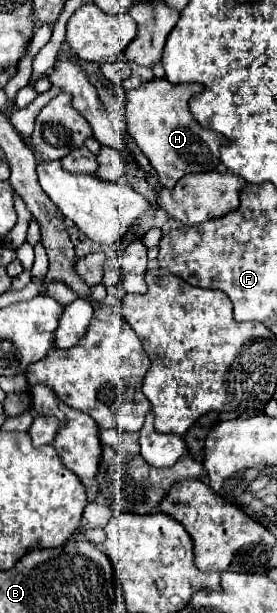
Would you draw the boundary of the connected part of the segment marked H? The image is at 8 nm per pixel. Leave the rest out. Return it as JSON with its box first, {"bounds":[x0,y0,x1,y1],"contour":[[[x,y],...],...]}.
{"bounds":[126,77,226,189],"contour":[[[166,77],[144,81],[134,89],[126,89],[126,109],[128,109],[128,133],[140,151],[148,157],[158,173],[162,187],[172,189],[178,179],[188,173],[216,171],[220,165],[220,145],[226,141],[214,133],[206,131],[196,123],[188,111],[188,99],[202,89],[198,83],[168,83]]]}

